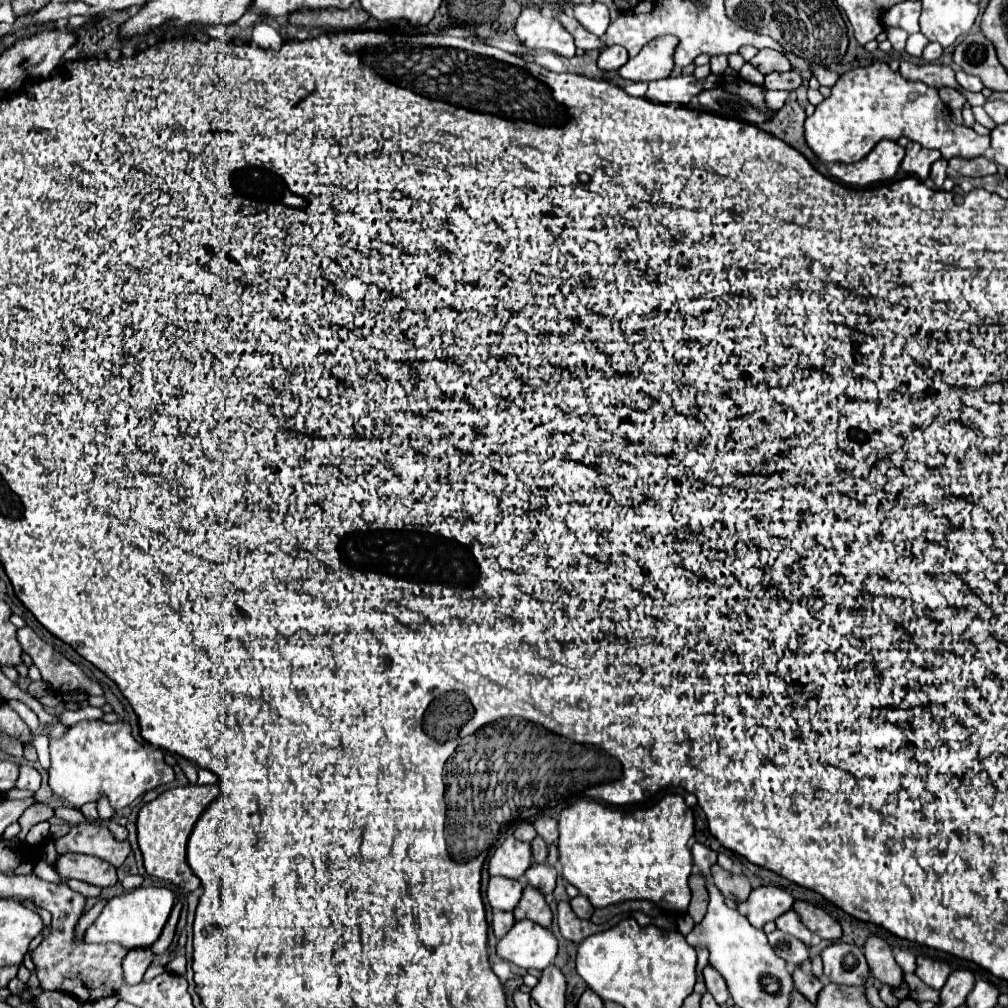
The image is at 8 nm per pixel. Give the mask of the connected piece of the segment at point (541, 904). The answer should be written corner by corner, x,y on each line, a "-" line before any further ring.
524,887
522,899
514,909
514,919
522,921
522,919
530,919
542,927
550,927
552,925
552,911
544,901
544,895
538,889
532,887

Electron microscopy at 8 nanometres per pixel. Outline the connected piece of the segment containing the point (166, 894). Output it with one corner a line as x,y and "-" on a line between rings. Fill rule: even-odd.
138,887
130,893
112,897
98,919
86,929
86,943
118,943
126,949
146,949
158,937
174,905
174,893
166,887

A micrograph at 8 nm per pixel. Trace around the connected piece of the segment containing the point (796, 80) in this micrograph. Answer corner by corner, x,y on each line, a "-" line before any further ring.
792,69
786,73
770,73
766,75
766,83
768,89
784,89
784,91
794,91
798,89
802,83
802,77

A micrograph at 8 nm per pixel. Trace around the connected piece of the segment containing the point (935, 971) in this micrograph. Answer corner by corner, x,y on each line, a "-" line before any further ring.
918,957
918,967
916,967
916,975
932,989
942,989
942,985
946,983
948,975
950,975
950,967
942,961
936,959
928,959
928,957

